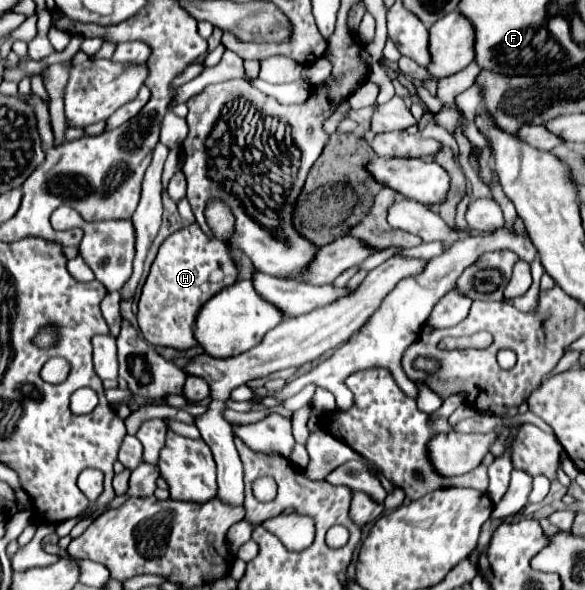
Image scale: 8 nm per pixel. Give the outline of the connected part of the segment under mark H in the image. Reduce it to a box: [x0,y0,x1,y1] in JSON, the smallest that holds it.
[136,200,238,350]

